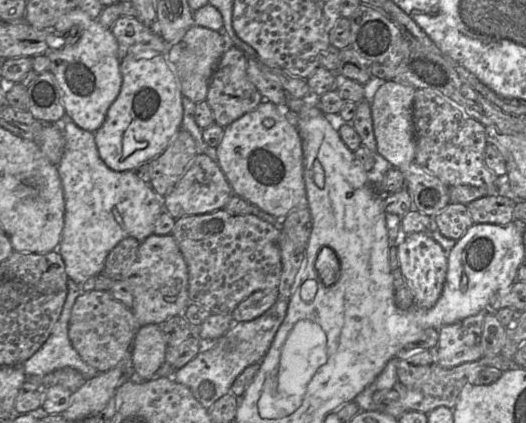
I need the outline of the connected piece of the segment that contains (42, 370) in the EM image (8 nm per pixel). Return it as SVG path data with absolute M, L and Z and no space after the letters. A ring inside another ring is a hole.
M69 277L67 285L67 298L50 336L42 347L21 365L27 377L45 376L64 367L78 370L86 380L99 374L98 370L81 358L69 339L69 319L72 308L83 291L81 285L76 284Z

